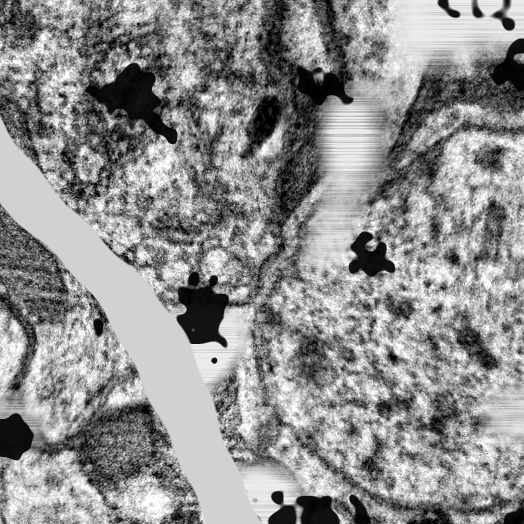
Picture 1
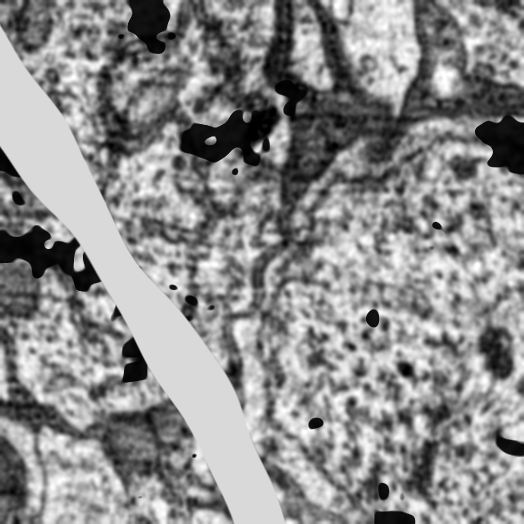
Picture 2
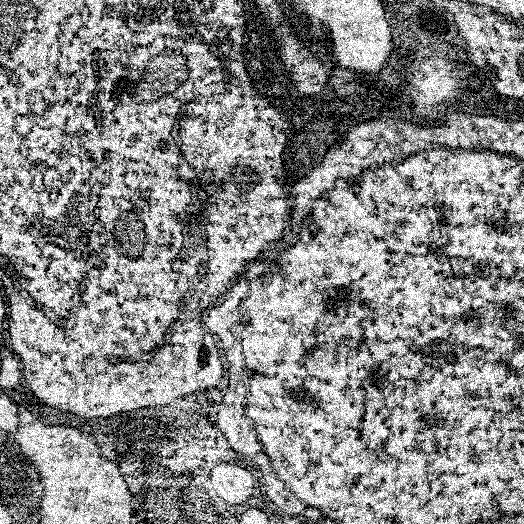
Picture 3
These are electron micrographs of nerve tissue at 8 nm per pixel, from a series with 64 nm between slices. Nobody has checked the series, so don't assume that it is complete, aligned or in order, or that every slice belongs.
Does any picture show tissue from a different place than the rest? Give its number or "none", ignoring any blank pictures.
none

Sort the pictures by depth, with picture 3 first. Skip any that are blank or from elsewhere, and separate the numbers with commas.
3, 2, 1

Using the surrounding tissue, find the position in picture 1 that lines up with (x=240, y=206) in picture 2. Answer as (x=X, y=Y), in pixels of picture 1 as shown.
(x=248, y=207)

